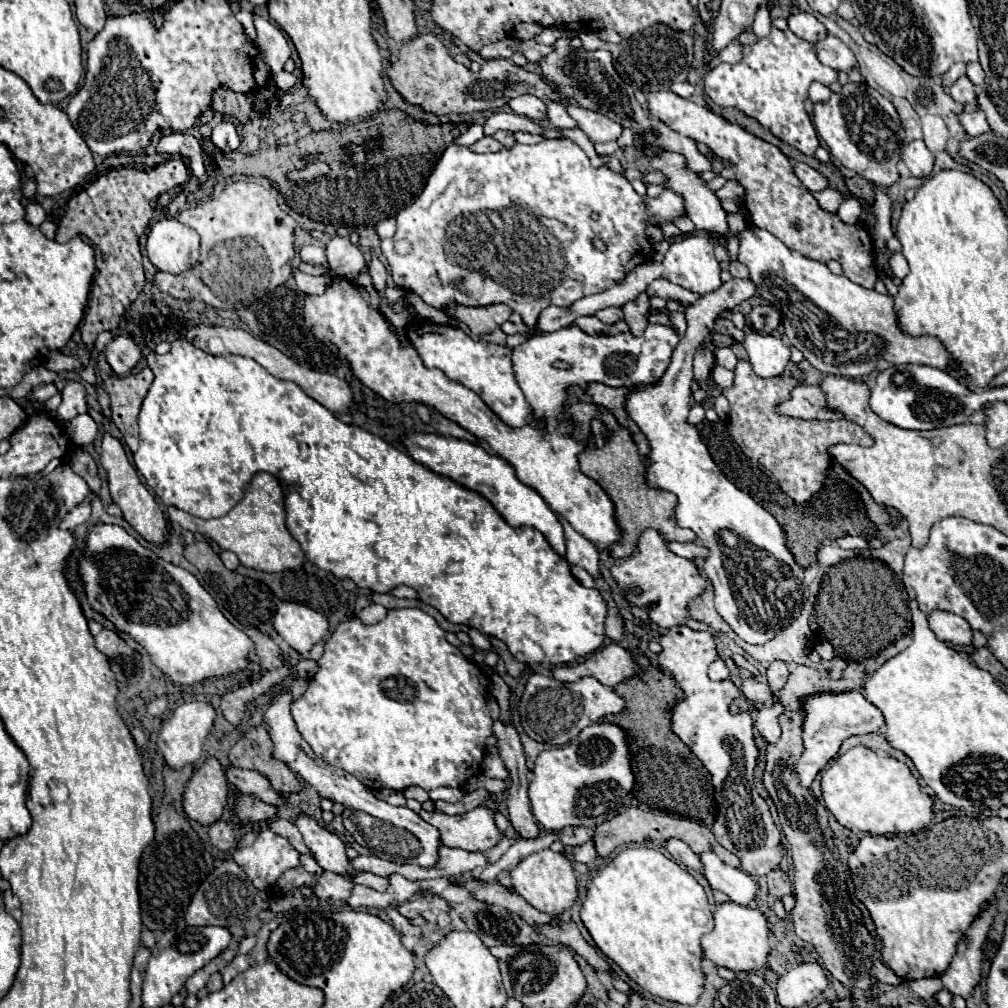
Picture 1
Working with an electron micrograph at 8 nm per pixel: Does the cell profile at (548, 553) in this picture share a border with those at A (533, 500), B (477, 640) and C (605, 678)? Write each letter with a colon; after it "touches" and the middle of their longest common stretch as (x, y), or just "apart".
A: touches (484, 499)
B: touches (480, 631)
C: touches (579, 659)

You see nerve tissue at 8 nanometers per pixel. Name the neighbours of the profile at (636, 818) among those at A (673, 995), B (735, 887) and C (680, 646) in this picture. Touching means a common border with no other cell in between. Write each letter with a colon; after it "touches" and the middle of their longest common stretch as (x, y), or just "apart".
A: touches (622, 847)
B: touches (719, 858)
C: touches (724, 847)

